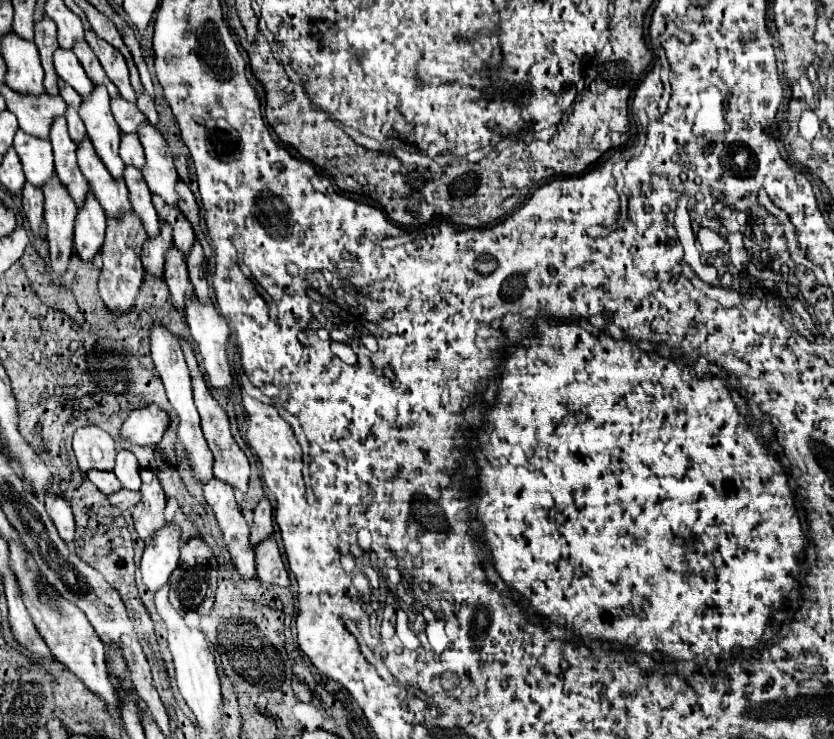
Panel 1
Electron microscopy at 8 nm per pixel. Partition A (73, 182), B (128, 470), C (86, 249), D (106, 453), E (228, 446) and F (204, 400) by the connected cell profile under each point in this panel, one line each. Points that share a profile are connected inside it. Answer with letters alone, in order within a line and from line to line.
A
B
C
D
E F

